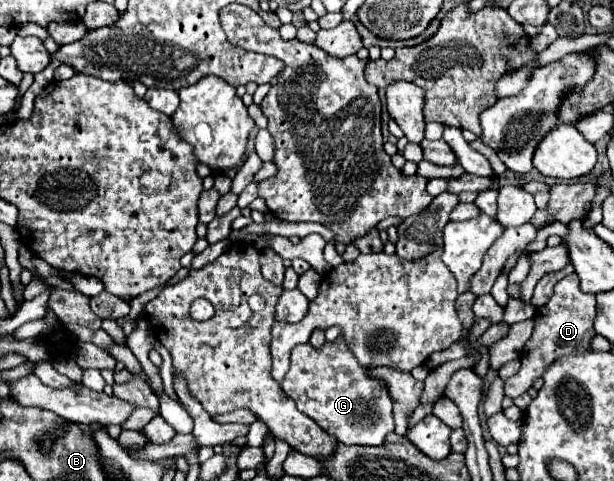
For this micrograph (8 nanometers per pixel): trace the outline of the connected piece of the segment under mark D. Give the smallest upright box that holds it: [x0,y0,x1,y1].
[504,274,596,398]

